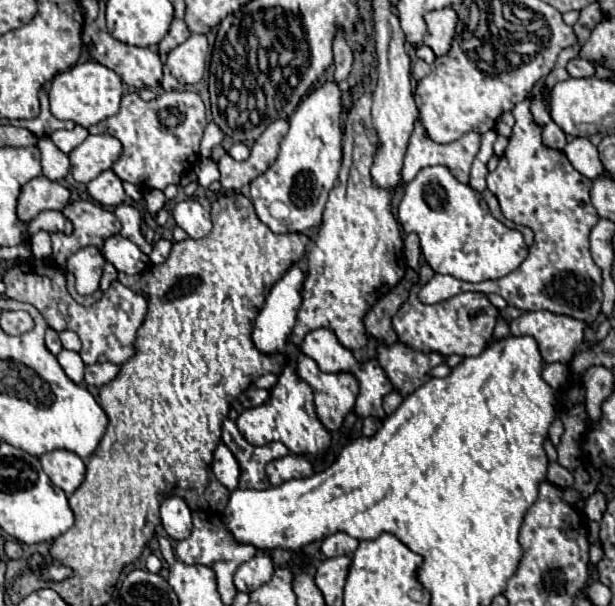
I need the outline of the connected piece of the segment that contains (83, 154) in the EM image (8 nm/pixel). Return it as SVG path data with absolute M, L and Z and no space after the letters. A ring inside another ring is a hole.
M89 135L69 155L71 173L75 181L89 183L99 173L111 169L121 153L123 145L119 139L111 135Z

